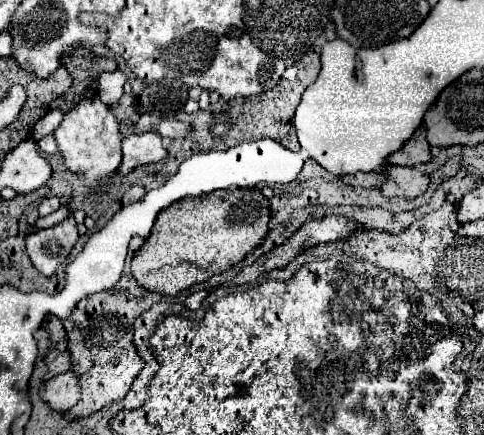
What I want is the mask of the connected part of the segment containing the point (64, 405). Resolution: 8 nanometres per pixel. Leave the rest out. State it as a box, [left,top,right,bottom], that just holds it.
[43,371,81,411]

